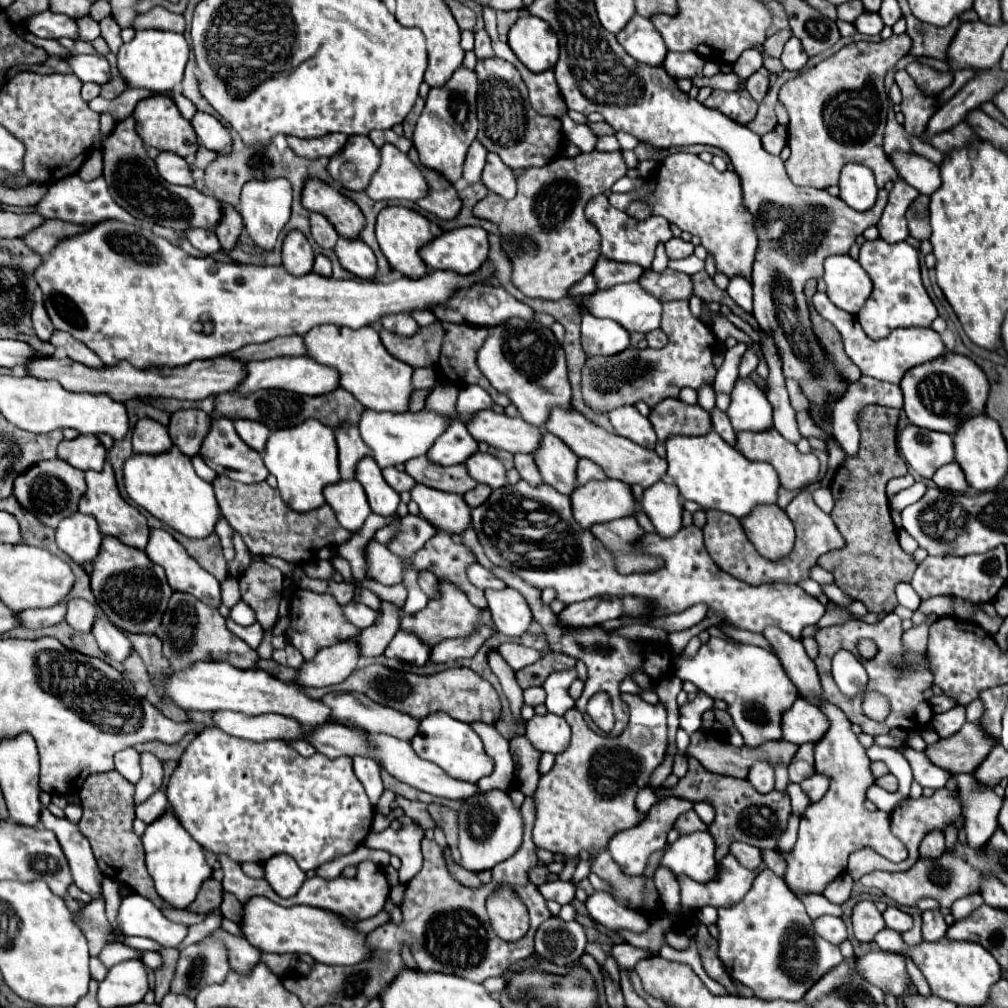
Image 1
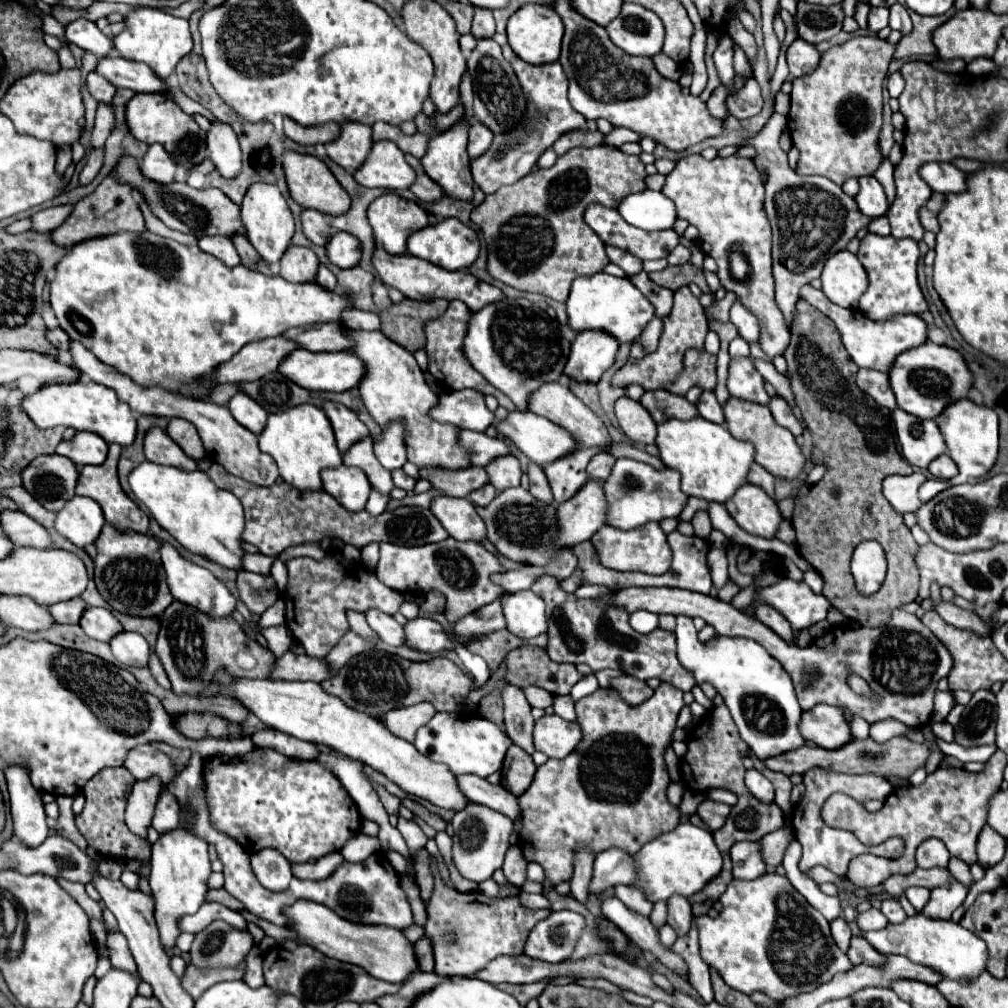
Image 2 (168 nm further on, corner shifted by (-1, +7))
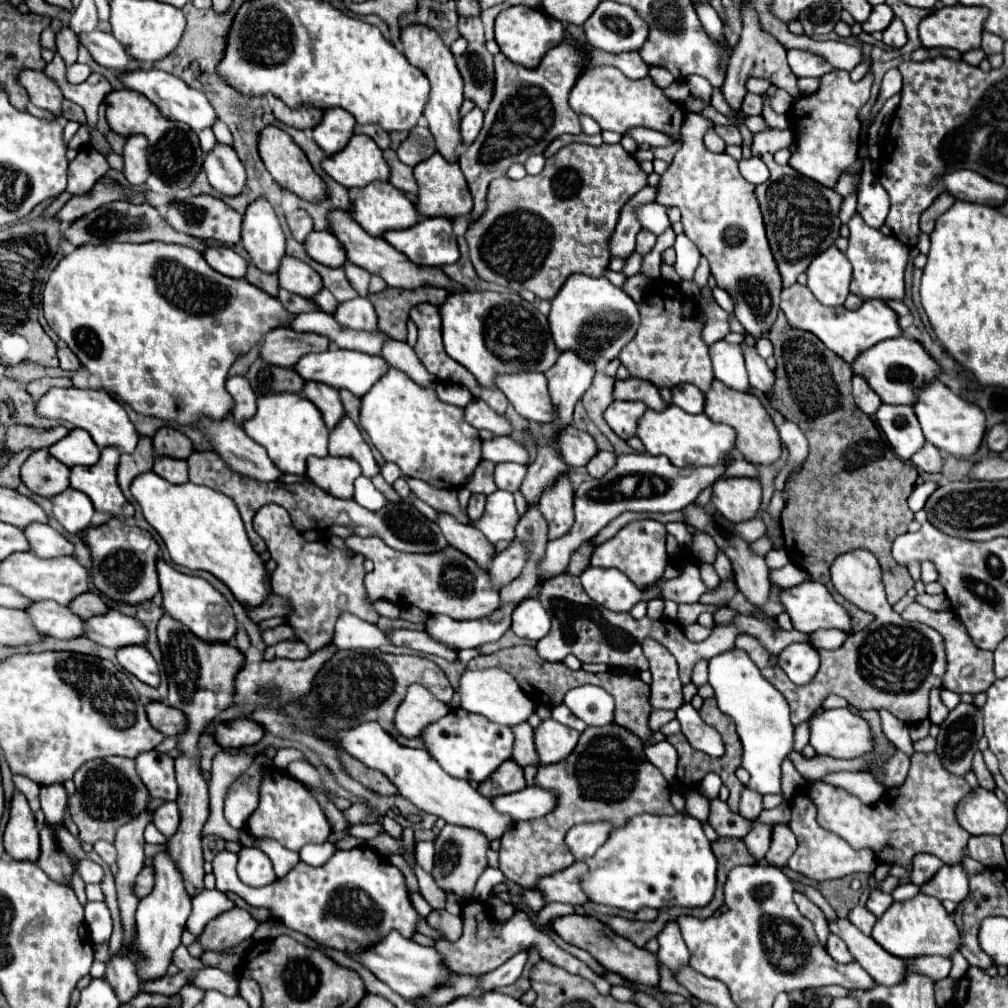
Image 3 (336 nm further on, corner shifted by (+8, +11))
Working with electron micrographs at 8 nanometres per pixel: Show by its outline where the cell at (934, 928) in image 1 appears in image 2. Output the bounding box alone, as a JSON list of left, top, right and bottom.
[923,879,969,919]

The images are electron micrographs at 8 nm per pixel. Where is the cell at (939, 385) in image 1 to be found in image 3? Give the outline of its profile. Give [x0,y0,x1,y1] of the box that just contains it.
[852,337,938,405]

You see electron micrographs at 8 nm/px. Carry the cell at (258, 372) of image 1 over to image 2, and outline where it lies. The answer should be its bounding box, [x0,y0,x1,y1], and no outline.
[279,349,363,393]

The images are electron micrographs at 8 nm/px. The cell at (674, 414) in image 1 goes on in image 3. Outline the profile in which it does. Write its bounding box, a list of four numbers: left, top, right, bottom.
[614,377,668,411]

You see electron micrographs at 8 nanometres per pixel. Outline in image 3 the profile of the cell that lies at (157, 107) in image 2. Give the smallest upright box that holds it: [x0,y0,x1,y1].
[104,89,204,187]

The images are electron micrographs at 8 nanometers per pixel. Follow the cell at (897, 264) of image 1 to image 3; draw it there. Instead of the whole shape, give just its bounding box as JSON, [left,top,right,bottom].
[846,213,908,301]

